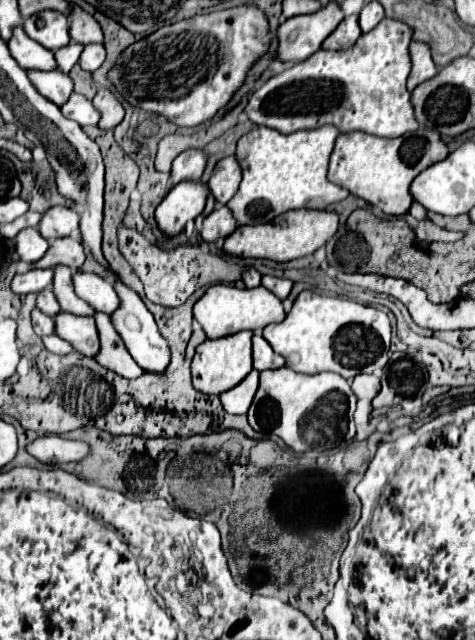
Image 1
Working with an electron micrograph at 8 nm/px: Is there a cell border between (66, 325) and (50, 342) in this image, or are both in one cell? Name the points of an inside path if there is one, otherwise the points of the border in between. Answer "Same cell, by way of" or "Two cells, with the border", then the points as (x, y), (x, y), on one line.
Two cells, with the border (56, 333), (57, 336), (60, 336), (61, 338), (67, 340), (67, 342), (70, 342), (75, 347), (76, 351)

